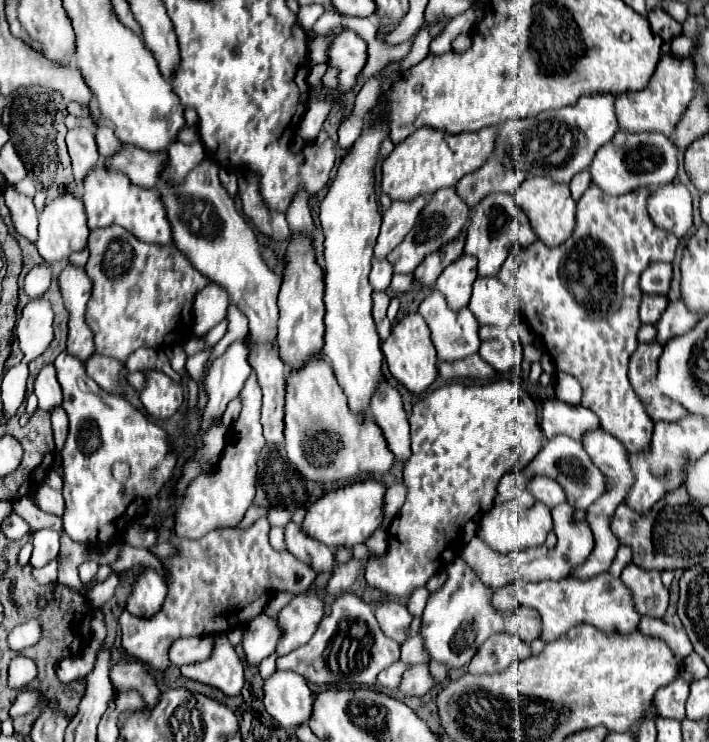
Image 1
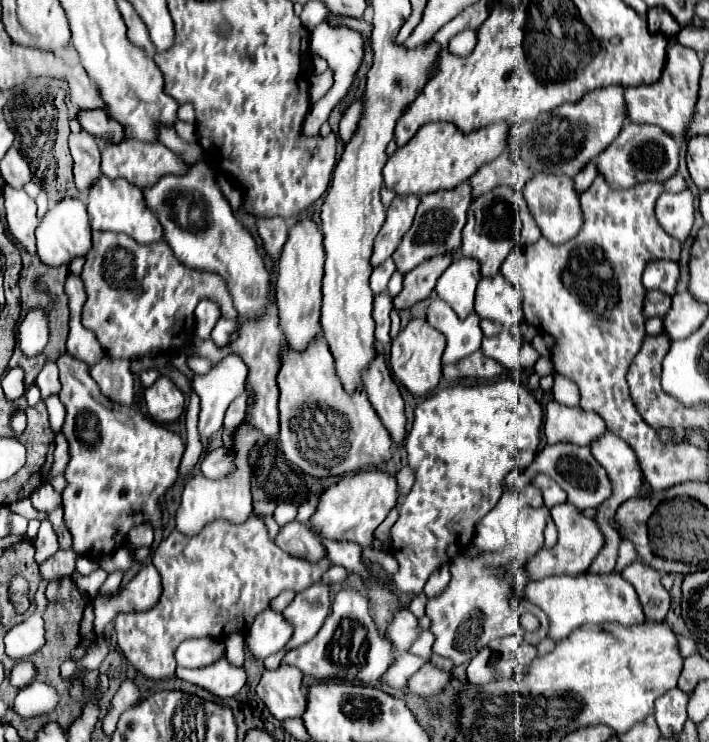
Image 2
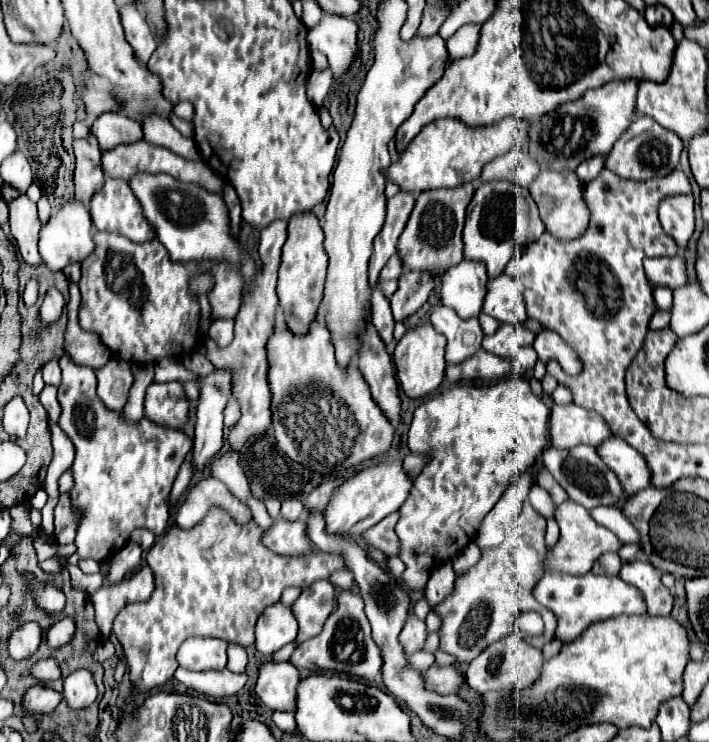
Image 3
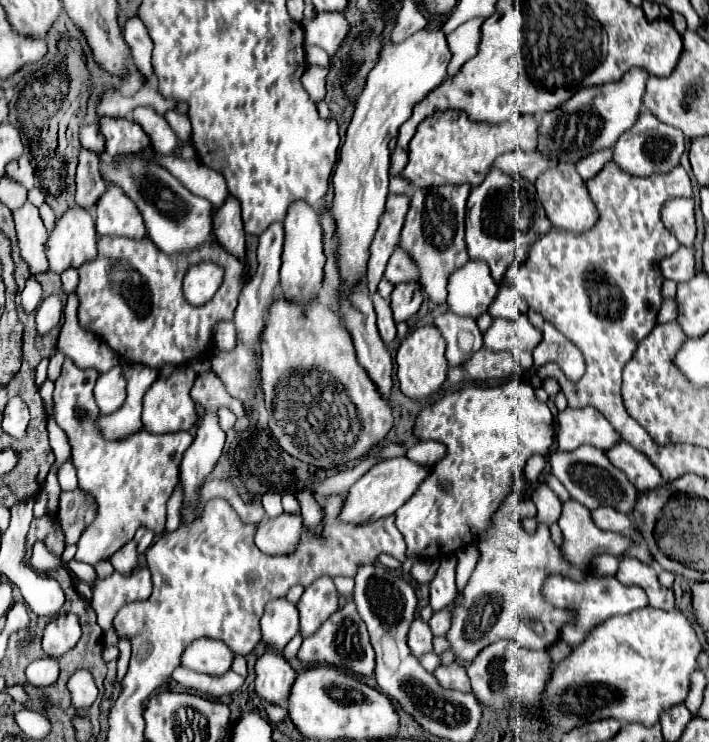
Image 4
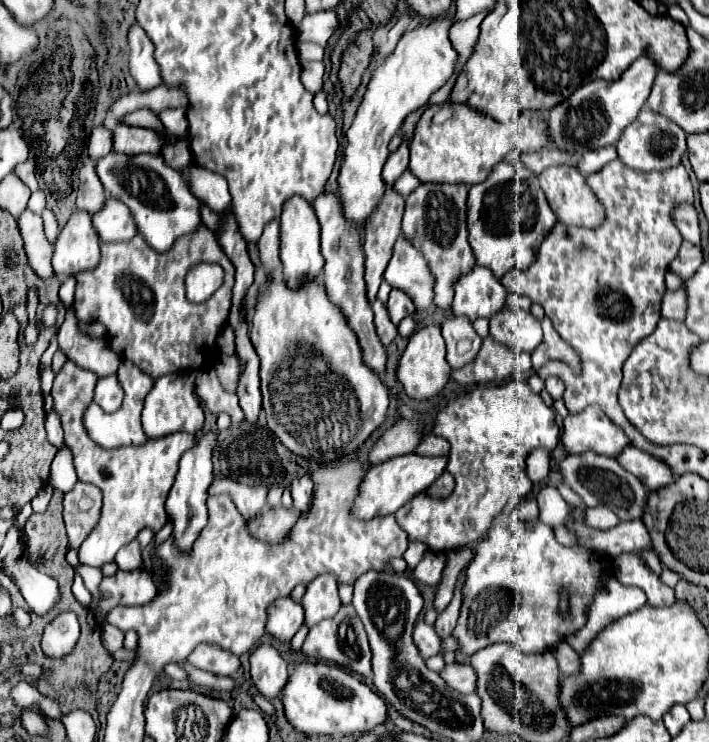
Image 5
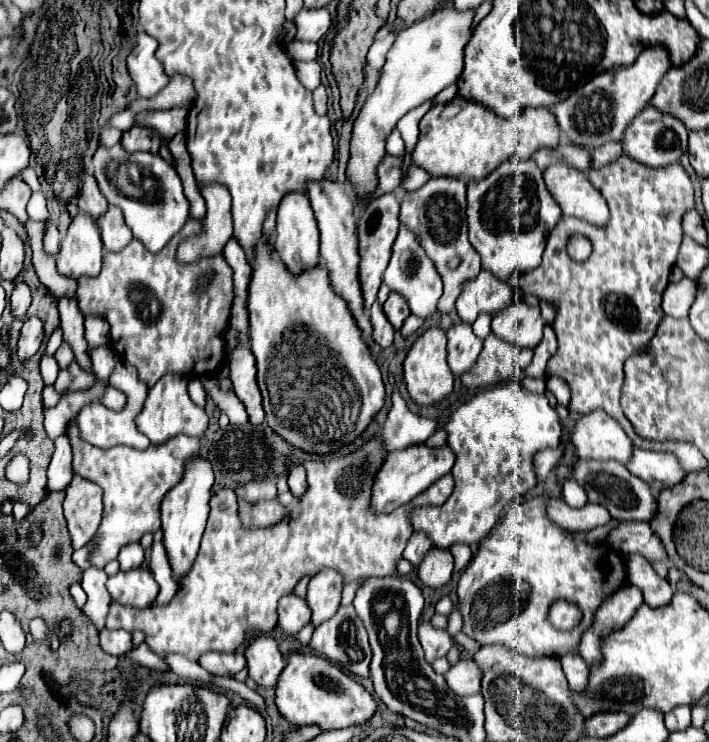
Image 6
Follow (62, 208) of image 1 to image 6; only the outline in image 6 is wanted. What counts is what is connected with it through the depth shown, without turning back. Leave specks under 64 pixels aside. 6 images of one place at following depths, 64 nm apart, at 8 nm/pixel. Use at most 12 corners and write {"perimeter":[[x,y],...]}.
{"perimeter":[[78,214],[60,244],[62,276],[96,276],[102,268],[100,230]]}

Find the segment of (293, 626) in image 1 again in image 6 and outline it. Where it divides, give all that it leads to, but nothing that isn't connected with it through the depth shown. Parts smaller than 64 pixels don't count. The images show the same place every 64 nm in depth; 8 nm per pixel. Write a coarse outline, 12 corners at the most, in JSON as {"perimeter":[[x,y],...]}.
{"perimeter":[[332,568],[312,576],[306,602],[312,624],[340,606],[344,576]]}

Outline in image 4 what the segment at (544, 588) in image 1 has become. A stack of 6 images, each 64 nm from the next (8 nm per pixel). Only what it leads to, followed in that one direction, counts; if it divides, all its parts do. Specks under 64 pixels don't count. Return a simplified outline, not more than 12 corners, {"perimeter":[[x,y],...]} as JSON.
{"perimeter":[[590,574],[548,578],[544,596],[574,608],[560,638],[572,648],[604,620],[648,604],[640,586]]}

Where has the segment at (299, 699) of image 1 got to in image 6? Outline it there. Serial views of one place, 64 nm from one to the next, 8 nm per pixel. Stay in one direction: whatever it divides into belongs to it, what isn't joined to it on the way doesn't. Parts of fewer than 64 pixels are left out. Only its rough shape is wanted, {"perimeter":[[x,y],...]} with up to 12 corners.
{"perimeter":[[256,634],[244,650],[248,674],[274,688],[286,660],[272,636]]}

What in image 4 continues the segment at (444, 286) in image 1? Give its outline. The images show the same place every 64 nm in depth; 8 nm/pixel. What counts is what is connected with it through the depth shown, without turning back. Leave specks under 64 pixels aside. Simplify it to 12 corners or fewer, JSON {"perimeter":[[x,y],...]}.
{"perimeter":[[470,260],[448,280],[448,306],[480,318],[498,294],[484,262]]}

